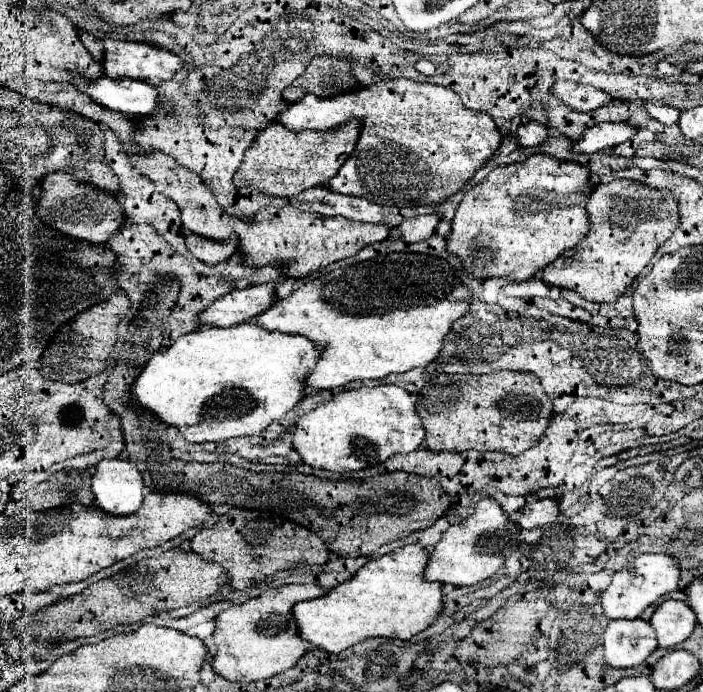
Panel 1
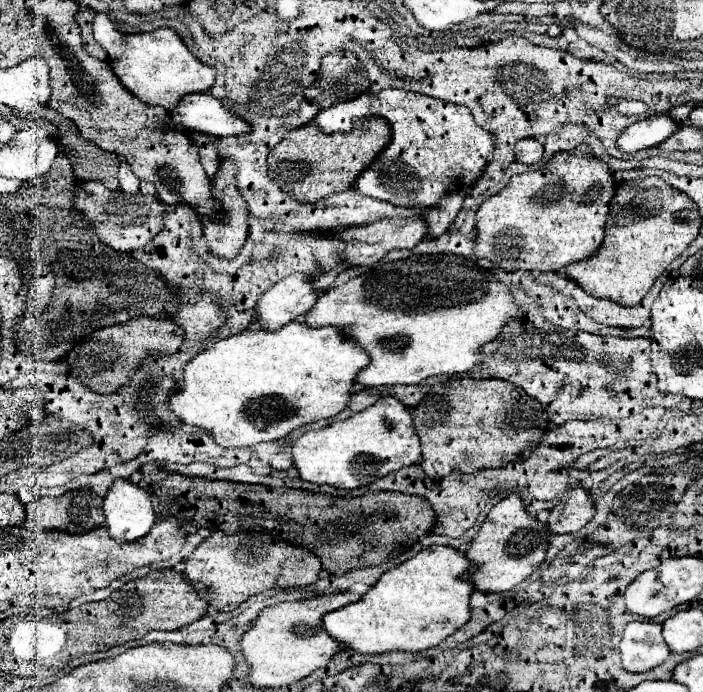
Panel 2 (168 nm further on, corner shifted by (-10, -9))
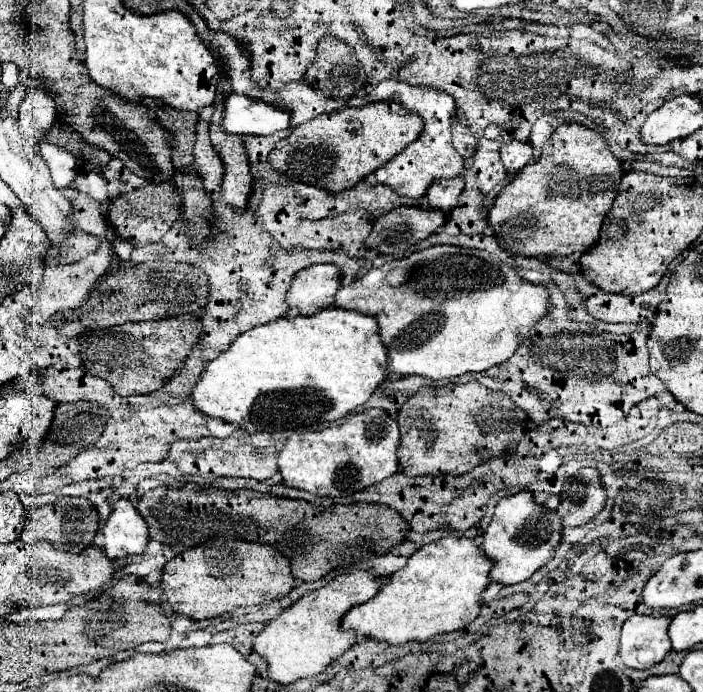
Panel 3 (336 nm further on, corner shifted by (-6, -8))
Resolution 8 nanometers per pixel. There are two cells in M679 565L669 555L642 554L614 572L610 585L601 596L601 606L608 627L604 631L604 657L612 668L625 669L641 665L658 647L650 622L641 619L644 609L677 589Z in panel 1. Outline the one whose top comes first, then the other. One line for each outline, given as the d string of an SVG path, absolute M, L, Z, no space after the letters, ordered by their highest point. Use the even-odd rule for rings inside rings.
M642 554L630 560L624 568L614 572L610 585L601 596L601 606L605 620L617 622L618 620L639 619L647 607L662 597L677 589L680 578L679 565L669 555Z
M644 619L609 622L604 631L604 657L612 668L641 665L658 647L655 631Z

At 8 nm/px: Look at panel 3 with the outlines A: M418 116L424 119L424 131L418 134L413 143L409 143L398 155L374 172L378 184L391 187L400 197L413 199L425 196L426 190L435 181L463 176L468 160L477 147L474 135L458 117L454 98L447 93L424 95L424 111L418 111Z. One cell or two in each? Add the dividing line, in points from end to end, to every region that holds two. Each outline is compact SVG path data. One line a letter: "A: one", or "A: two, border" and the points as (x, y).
A: two, border (457, 116), (451, 124), (451, 140), (453, 146), (467, 161)

